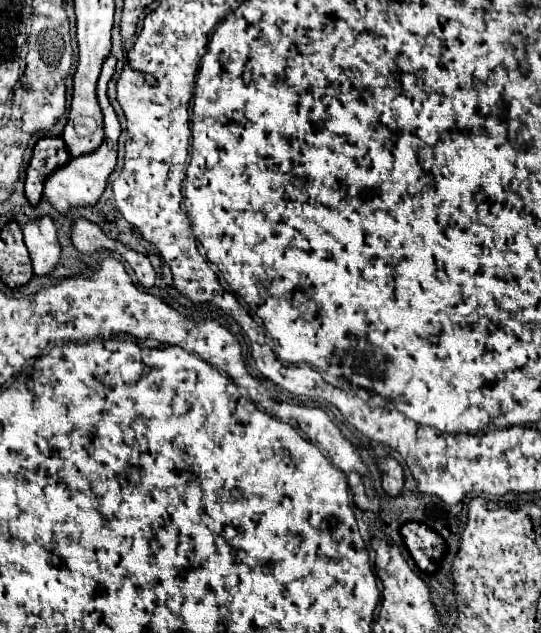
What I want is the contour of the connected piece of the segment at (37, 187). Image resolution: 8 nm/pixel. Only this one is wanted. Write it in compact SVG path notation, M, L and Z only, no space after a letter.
M42 138L26 168L26 198L32 206L38 206L42 198L44 180L58 168L70 162L70 154L64 148L62 138Z

